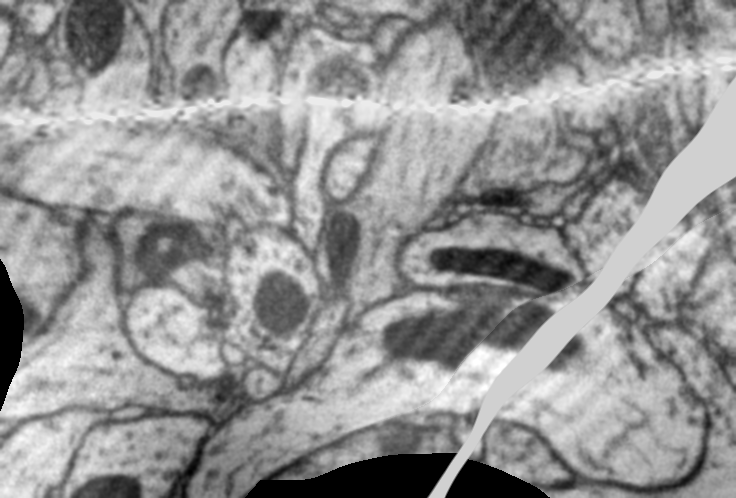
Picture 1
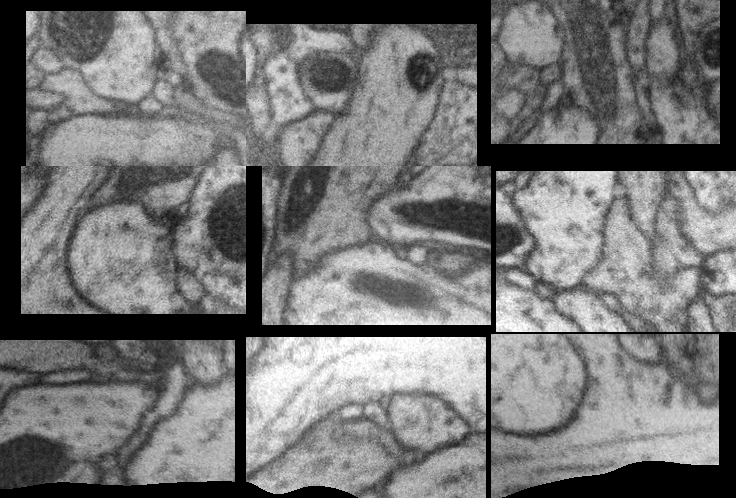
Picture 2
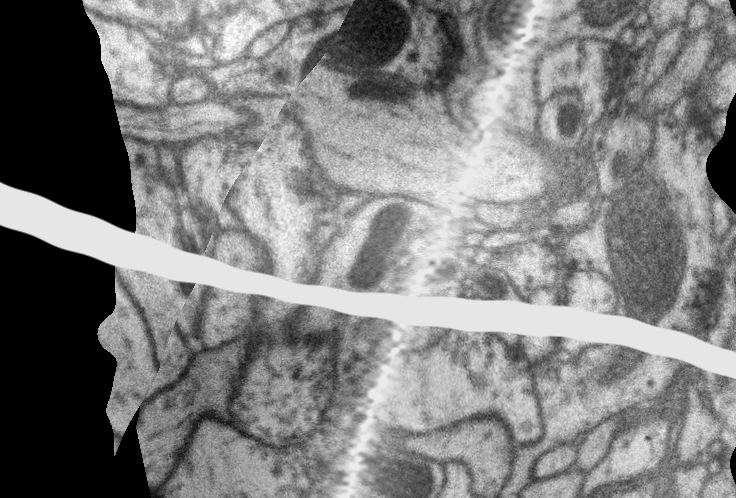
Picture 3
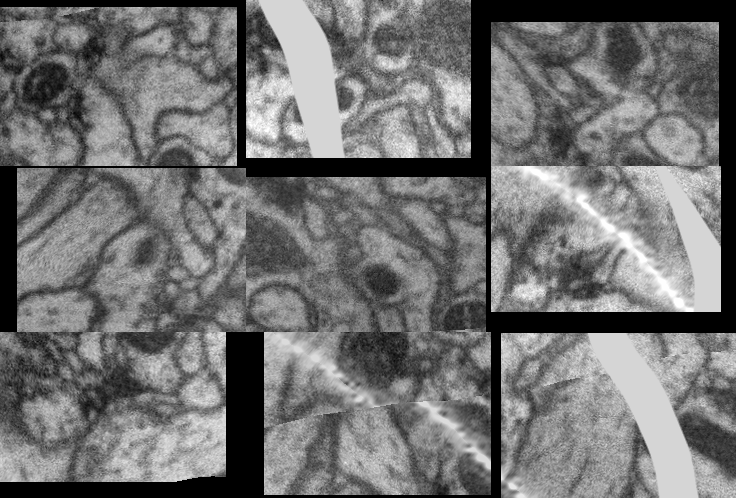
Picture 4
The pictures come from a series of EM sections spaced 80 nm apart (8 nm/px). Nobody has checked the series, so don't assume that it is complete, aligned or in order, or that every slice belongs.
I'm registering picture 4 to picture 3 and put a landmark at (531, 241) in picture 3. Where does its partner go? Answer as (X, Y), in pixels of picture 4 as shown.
(718, 337)

